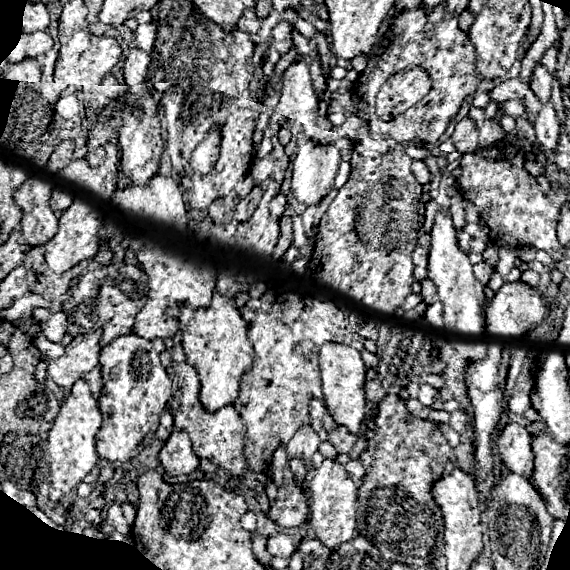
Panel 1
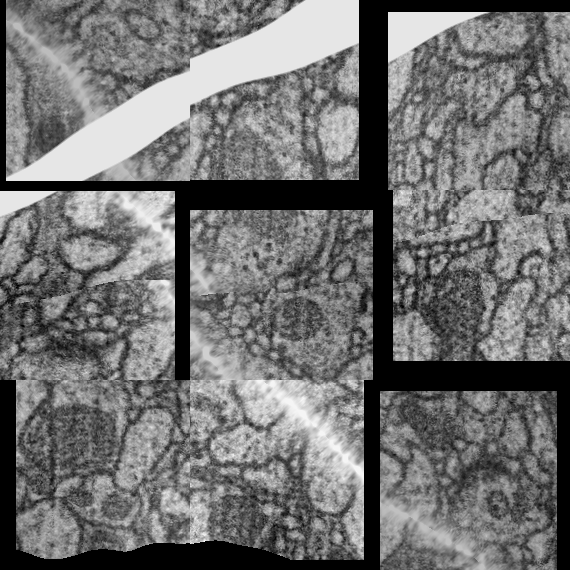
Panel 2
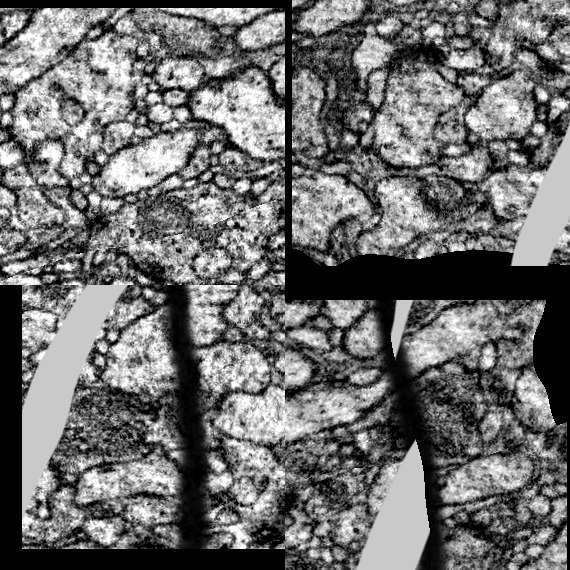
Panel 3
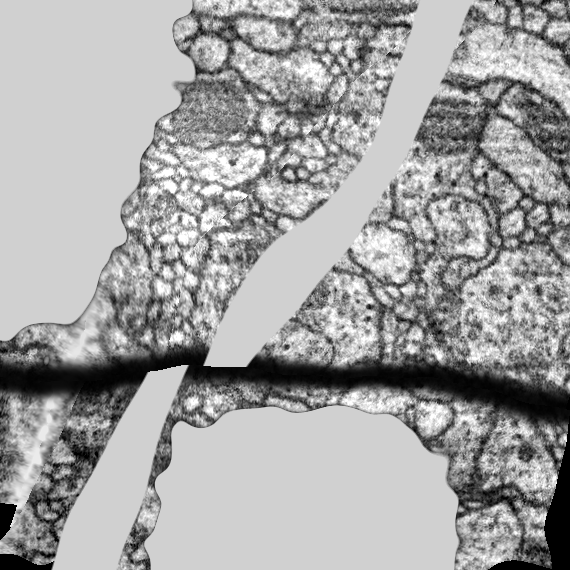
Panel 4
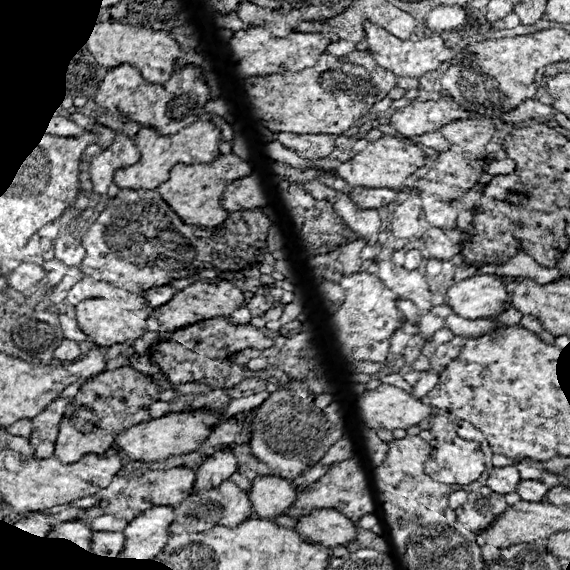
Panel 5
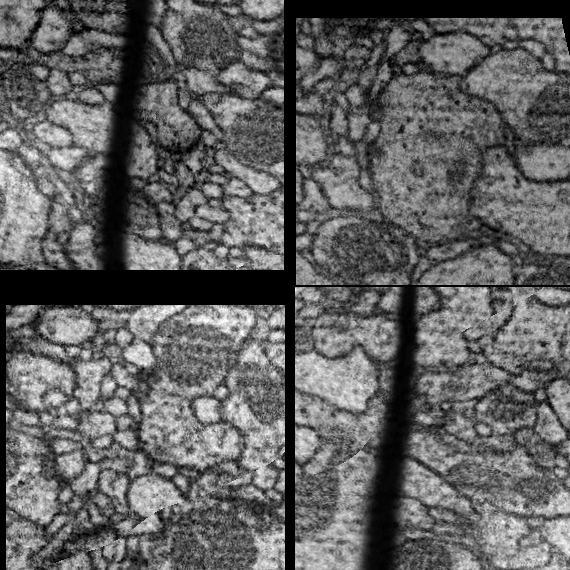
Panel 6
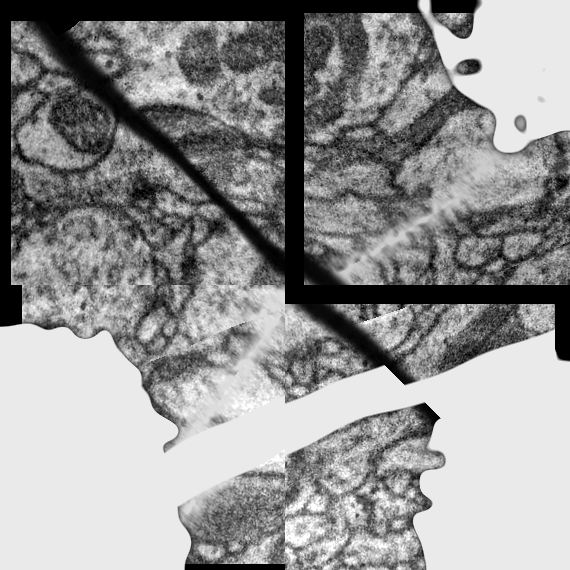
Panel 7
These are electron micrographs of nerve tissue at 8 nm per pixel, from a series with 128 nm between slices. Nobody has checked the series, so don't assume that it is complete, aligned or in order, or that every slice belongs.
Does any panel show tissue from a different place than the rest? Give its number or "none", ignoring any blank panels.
7

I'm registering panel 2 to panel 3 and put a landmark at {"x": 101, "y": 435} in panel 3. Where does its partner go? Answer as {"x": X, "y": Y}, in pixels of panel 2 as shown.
{"x": 465, "y": 304}

